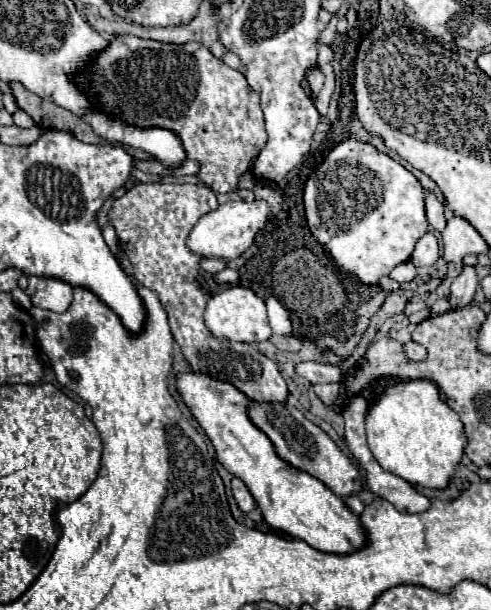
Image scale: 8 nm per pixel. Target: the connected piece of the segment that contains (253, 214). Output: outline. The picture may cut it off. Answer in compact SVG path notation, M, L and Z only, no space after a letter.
M257 199L253 203L227 201L219 205L215 211L205 213L197 221L197 225L187 237L187 247L199 257L207 257L207 259L215 257L223 261L233 261L253 245L257 231L267 223L267 219L269 219L269 203L263 199Z

